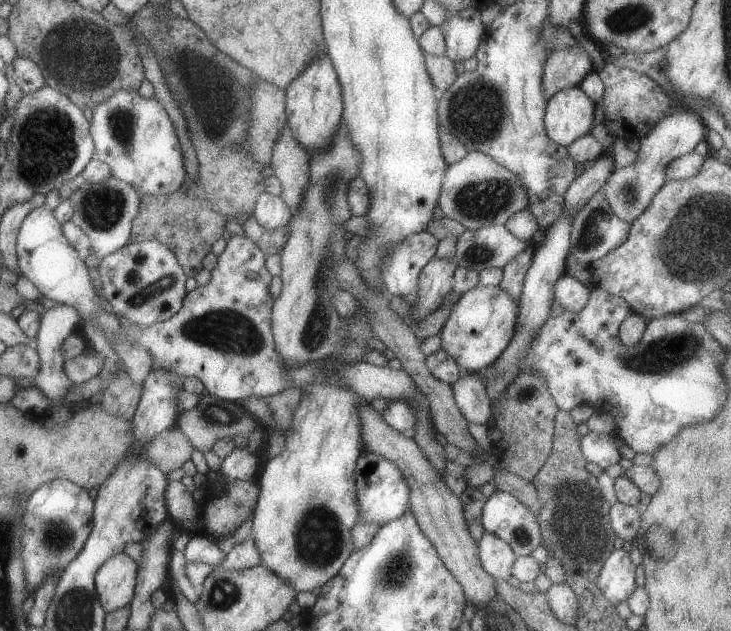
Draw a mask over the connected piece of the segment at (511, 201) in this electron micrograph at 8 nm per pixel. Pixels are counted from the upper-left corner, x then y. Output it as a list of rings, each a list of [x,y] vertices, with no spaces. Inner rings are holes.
[[[479,151],[468,152],[461,160],[446,166],[437,198],[437,206],[444,216],[469,230],[504,225],[509,216],[522,211],[527,204],[529,200],[519,178]]]

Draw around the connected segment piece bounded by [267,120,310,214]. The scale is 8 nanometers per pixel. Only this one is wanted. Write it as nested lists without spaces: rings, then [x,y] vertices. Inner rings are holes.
[[[287,120],[271,150],[267,171],[279,180],[282,190],[280,197],[287,204],[290,214],[295,214],[303,198],[303,190],[309,184],[309,152],[299,146],[287,126]]]

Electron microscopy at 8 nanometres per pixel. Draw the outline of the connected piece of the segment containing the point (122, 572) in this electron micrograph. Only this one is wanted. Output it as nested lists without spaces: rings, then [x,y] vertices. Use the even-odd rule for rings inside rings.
[[[121,553],[107,558],[95,572],[95,590],[105,613],[128,606],[131,602],[137,570],[137,564]]]

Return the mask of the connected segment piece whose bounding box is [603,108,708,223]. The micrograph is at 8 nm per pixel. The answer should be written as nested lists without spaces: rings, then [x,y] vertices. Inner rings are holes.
[[[678,108],[675,113],[662,118],[645,134],[639,138],[637,160],[630,166],[618,168],[609,174],[603,185],[603,196],[611,208],[611,212],[622,221],[631,223],[651,202],[653,194],[663,186],[665,166],[673,160],[691,152],[698,142],[705,139],[708,129],[697,111]]]

